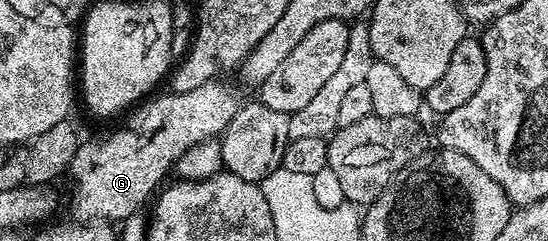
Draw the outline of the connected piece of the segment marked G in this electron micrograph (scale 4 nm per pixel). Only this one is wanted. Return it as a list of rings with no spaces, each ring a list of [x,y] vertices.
[[[215,79],[204,83],[204,87],[196,87],[196,91],[183,93],[166,91],[163,97],[151,96],[143,100],[125,118],[127,119],[126,129],[114,129],[103,137],[94,137],[91,141],[83,140],[68,170],[68,177],[74,180],[75,189],[73,220],[78,223],[125,221],[133,213],[139,212],[146,200],[149,202],[155,196],[159,187],[167,180],[165,177],[172,173],[178,161],[188,150],[201,141],[209,141],[225,133],[228,123],[236,115],[240,98],[228,86],[221,85],[222,83],[221,80]]]

